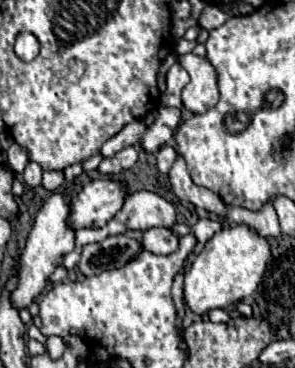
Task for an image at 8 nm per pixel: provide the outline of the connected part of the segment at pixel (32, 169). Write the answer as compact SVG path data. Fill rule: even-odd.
M30 162L28 166L26 166L26 170L22 172L22 176L24 176L24 182L28 184L28 186L40 186L40 182L42 182L42 166L40 164L34 164L34 162Z

